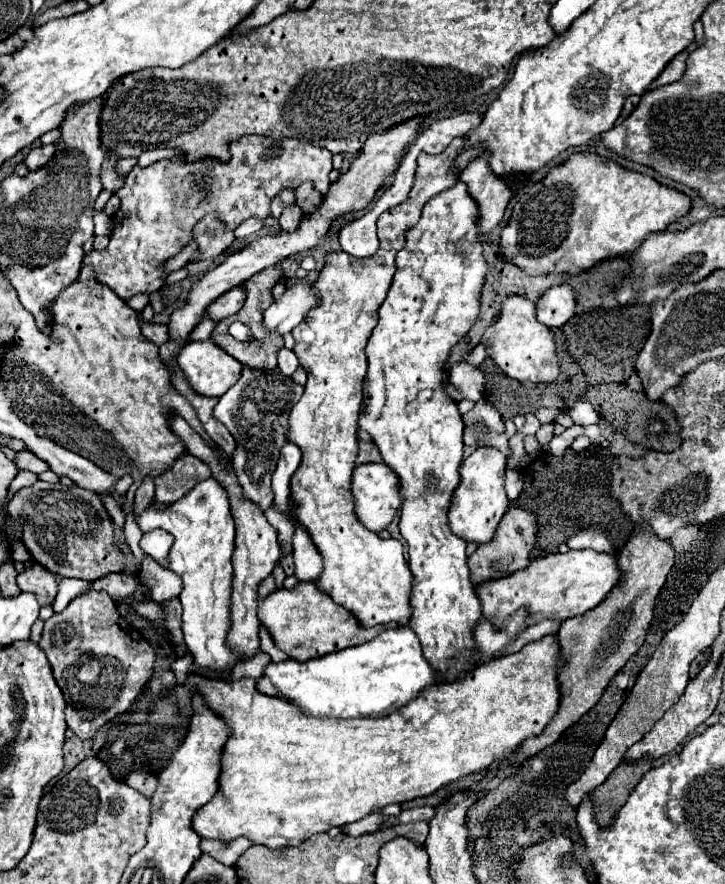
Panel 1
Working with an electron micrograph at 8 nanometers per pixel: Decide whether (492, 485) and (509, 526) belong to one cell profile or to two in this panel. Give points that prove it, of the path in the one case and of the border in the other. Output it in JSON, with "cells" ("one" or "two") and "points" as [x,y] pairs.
{"cells":"two","points":[[478,545],[488,542],[493,538],[499,522],[510,507]]}

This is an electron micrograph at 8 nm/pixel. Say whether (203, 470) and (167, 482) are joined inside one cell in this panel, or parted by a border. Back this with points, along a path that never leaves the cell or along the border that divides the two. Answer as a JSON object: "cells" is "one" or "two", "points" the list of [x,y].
{"cells":"one","points":[[175,483]]}

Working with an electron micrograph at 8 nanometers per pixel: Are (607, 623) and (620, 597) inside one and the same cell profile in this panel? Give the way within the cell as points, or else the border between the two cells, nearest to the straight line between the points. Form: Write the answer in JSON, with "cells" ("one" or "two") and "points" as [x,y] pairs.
{"cells":"one","points":[[612,609]]}

